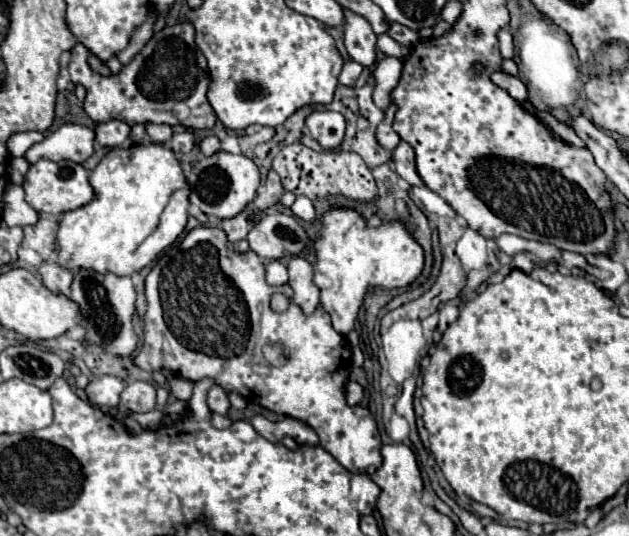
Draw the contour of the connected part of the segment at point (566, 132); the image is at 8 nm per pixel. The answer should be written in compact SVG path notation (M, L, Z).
M535 108L534 111L535 114L543 118L564 141L577 147L586 147L583 140L580 139L570 127L558 121L551 113L545 111L541 112Z

